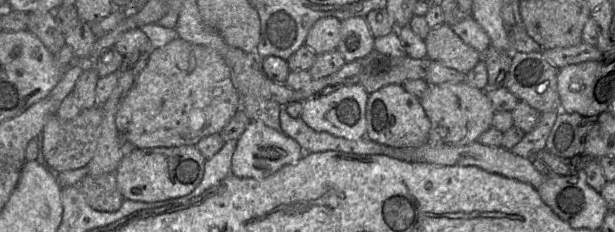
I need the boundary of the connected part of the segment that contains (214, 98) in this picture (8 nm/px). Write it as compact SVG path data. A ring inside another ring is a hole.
M177 37L163 47L151 49L146 67L138 76L136 76L132 87L127 92L118 108L116 114L116 126L122 140L131 142L136 148L176 147L184 145L195 146L201 139L212 134L220 133L240 108L241 98L232 83L229 67L227 66L223 57L209 47L192 44Z

